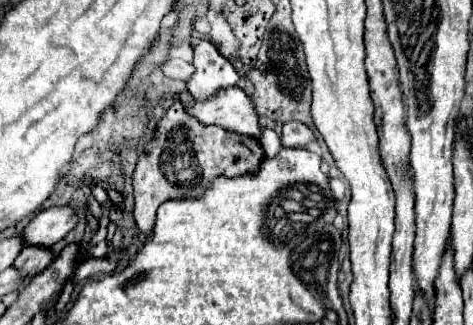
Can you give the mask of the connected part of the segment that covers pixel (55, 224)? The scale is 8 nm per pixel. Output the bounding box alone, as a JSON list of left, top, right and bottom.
[25,206,79,246]

